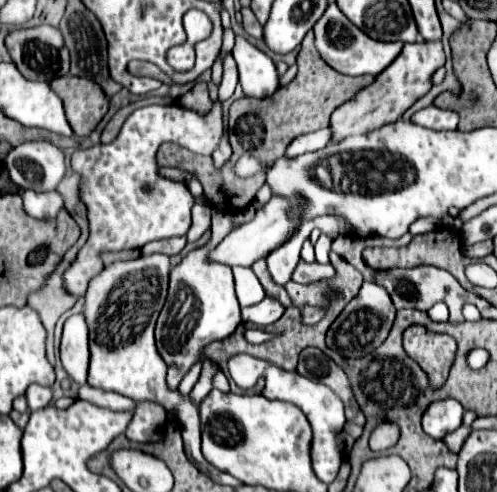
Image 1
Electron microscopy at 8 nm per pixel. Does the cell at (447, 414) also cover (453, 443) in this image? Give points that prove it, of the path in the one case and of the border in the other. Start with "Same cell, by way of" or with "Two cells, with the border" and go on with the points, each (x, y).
Two cells, with the border (442, 440), (449, 432), (457, 430), (457, 428), (459, 428), (459, 426), (462, 425)

